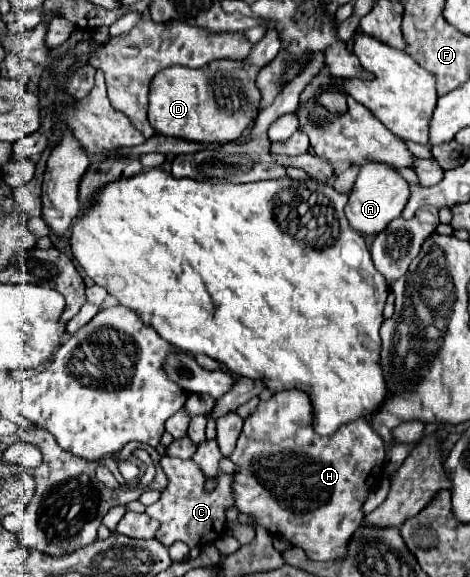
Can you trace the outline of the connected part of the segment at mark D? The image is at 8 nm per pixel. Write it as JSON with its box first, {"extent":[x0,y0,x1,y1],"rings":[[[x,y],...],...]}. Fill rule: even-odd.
{"extent":[148,27,279,143],"rings":[[[269,27],[267,35],[255,47],[265,47],[265,55],[253,51],[245,61],[231,61],[231,73],[217,73],[217,81],[211,79],[207,69],[189,69],[183,65],[161,69],[150,83],[148,119],[151,127],[161,135],[197,143],[231,143],[239,139],[243,129],[257,117],[259,93],[255,87],[255,77],[259,69],[279,53],[279,31]],[[247,91],[255,91],[255,95],[247,95]]]}

